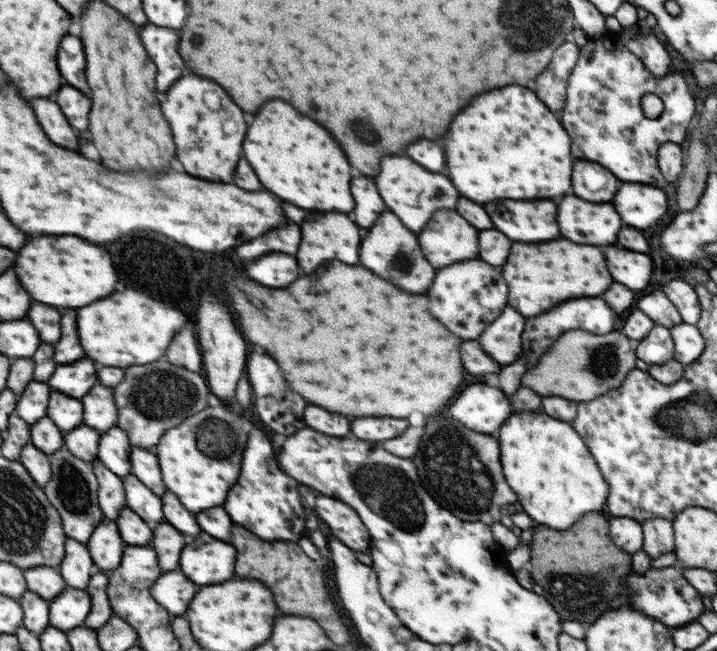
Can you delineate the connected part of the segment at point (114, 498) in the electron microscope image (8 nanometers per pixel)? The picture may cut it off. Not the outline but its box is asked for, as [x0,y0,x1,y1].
[94,458,125,521]

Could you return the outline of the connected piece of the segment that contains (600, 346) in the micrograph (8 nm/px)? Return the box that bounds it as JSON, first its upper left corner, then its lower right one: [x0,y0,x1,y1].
[521,330,636,402]

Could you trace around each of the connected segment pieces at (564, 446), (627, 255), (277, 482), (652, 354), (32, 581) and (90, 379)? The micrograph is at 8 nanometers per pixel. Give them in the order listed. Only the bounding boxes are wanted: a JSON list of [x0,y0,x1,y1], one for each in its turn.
[[500,412,610,531],[604,246,652,290],[224,430,306,542],[638,325,675,364],[26,567,69,601],[50,358,100,399]]

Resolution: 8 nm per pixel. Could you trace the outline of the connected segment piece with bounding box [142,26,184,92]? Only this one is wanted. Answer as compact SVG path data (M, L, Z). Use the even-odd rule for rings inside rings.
M146 26L142 32L152 60L160 64L160 92L166 92L184 72L184 60L178 54L178 32L160 26Z

